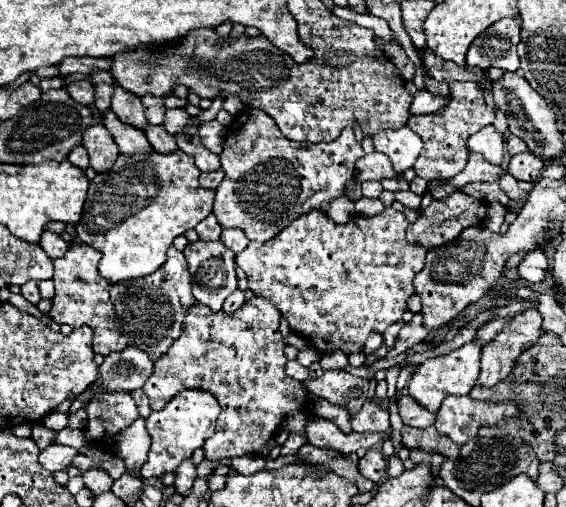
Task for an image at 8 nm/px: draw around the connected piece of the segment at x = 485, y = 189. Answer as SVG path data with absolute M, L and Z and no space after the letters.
M496 182L469 183L461 191L478 200L494 200L496 198L503 205L509 203L508 196L500 190L500 186Z

